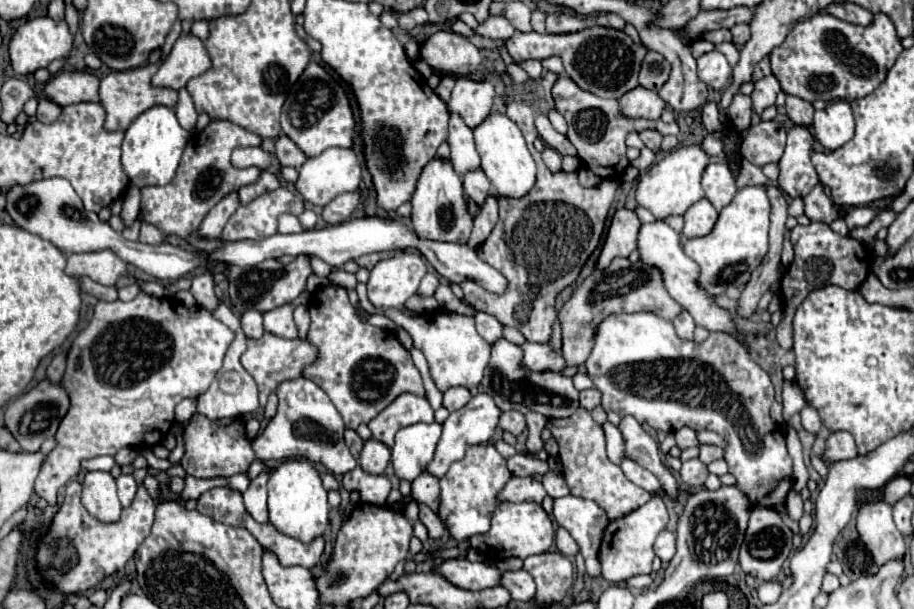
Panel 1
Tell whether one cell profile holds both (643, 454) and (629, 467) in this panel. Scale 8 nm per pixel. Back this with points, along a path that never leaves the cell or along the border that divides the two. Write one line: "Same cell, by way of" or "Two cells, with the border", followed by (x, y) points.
Two cells, with the border (625, 459), (633, 460), (639, 466), (655, 474), (661, 483), (661, 493)

